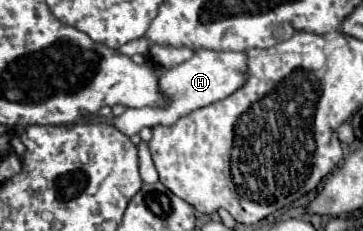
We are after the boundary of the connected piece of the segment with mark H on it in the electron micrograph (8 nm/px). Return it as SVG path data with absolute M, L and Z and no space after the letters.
M196 50L194 56L174 68L164 70L158 76L158 90L166 98L166 106L146 106L146 108L126 108L124 114L112 118L112 126L126 136L138 134L142 128L154 126L172 126L178 118L188 116L190 112L204 108L212 102L218 102L232 92L236 92L246 82L246 54L244 52L214 52L214 50Z

